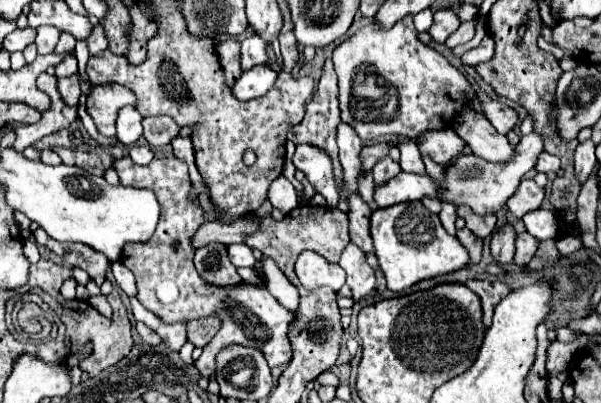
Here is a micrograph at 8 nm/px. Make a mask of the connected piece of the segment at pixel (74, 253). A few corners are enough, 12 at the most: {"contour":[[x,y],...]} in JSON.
{"contour":[[41,227],[39,245],[67,265],[87,271],[97,285],[105,281],[109,259],[83,243],[59,243]]}

